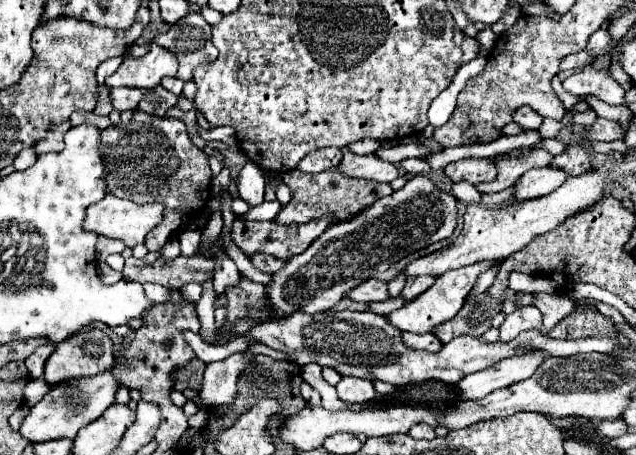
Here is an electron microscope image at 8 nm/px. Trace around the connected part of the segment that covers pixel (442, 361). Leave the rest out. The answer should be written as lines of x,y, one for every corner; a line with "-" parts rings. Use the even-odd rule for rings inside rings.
303,311
293,313
289,317
283,317
279,321
269,321
259,325
257,329
251,329
247,335
239,337
237,341
231,341
227,345
209,345
201,339
201,335
183,331
185,341
189,347
195,351
197,359
203,363
211,361
221,361
233,353
241,353
247,349
245,341
247,339
257,339
265,345
269,345
275,351
281,351
291,357
291,361
299,367
307,363
317,363
321,367
331,367
339,375
353,375
353,377
363,377
363,379
379,379
387,381
393,385
409,385
409,383
423,383
429,379
439,379
443,383
459,383
465,375
481,371
485,367
491,367
493,363
527,353
529,349
545,349
547,353
555,357
569,357
577,353
587,353
587,351
603,351
609,353
615,349
615,341
607,337
589,337
589,339
577,339
573,343
565,343
563,339
551,339
539,329
529,329
509,343
485,343
481,337
471,337
471,335
459,335
451,339
447,345
441,347
439,353
427,353
421,349
411,349
405,345
401,331
393,329
385,317
373,313
373,311
323,311
317,315
307,315

